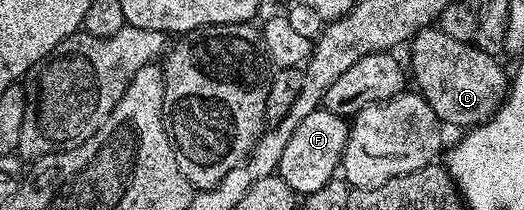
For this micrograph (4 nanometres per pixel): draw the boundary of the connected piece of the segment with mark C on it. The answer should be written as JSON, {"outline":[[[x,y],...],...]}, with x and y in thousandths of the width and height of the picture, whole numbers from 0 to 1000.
{"outline":[[[836,119],[800,148],[781,190],[782,300],[779,338],[796,448],[807,452],[824,500],[845,590],[868,586],[895,614],[943,552],[950,505],[969,448],[969,338],[935,267],[933,238],[903,200],[870,190],[847,157]]]}

